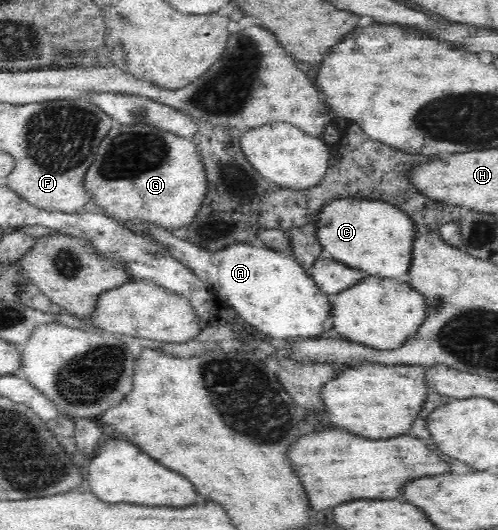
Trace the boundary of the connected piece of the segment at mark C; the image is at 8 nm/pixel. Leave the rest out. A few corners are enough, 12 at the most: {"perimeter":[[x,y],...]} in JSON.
{"perimeter":[[332,200],[322,248],[365,277],[408,277],[418,228],[400,207]]}

